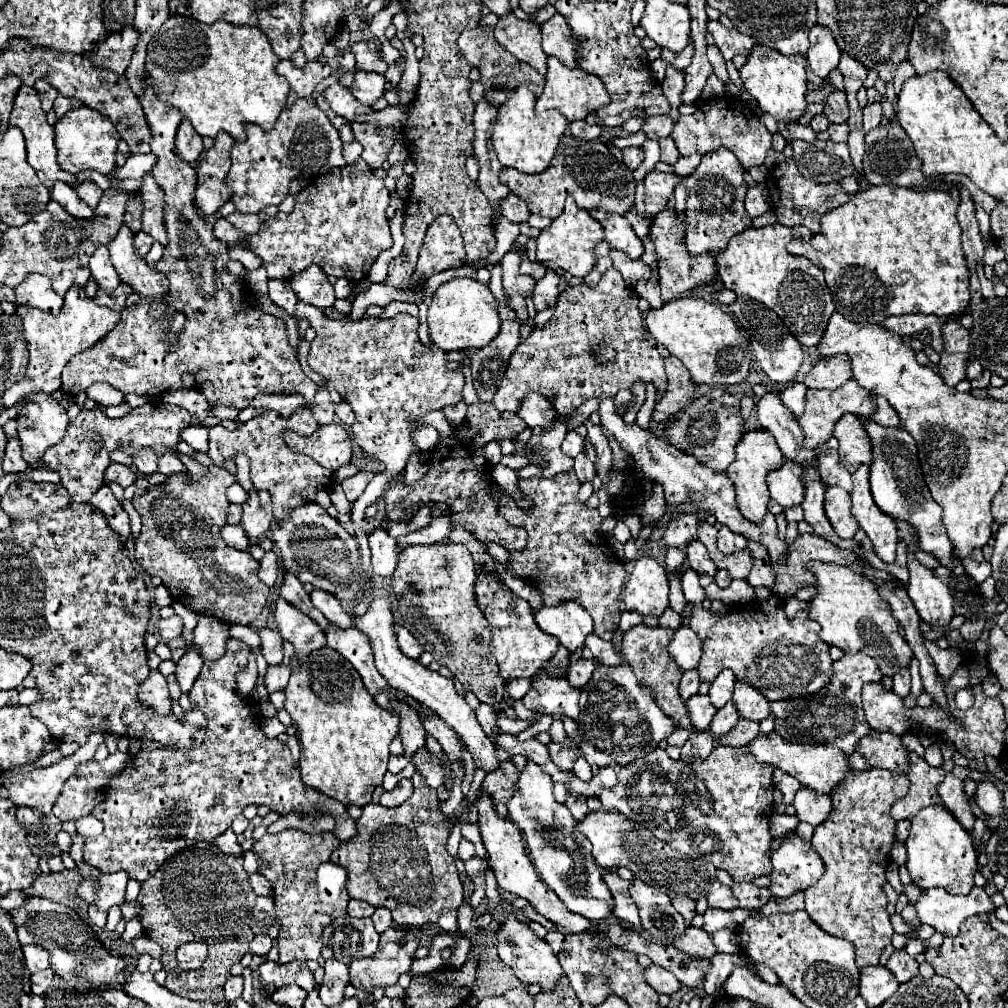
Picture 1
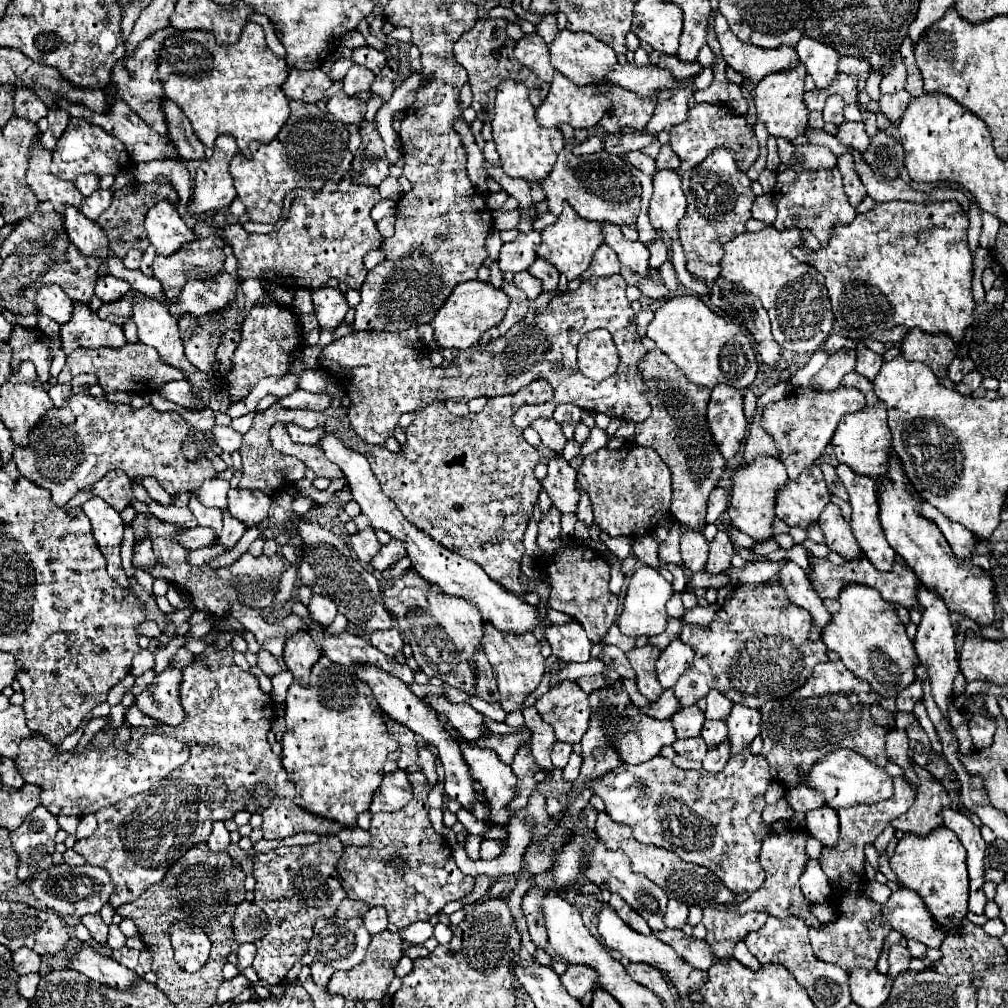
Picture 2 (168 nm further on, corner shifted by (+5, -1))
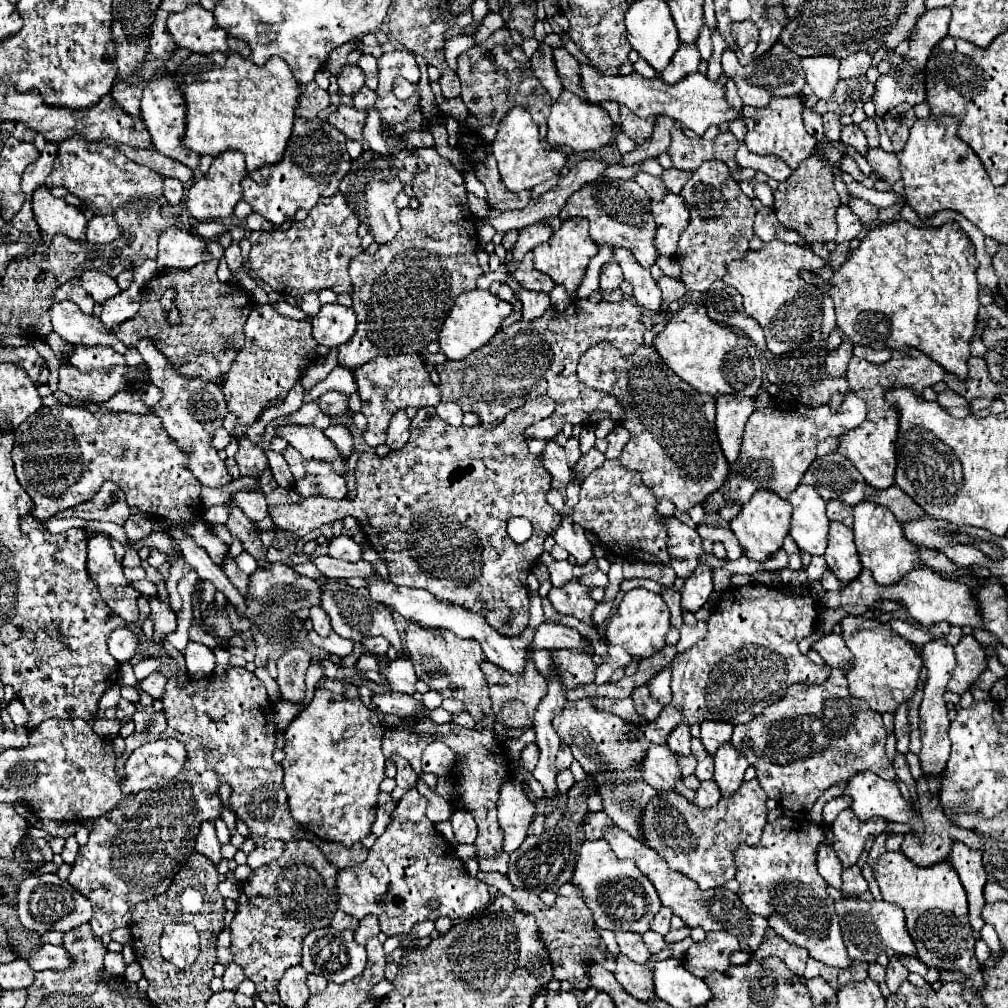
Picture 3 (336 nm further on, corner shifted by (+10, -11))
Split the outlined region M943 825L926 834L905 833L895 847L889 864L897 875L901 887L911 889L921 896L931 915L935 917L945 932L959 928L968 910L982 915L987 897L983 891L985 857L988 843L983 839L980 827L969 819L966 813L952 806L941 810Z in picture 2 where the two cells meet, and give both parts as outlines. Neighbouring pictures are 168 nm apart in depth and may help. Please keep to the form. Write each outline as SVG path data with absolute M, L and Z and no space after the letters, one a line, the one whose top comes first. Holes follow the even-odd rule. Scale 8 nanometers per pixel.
M952 806L941 810L943 826L951 829L966 850L966 864L968 868L968 910L976 915L982 915L987 897L983 891L985 872L987 870L985 857L988 843L983 839L980 827L969 819L966 813L954 809Z
M940 825L926 834L905 833L896 846L889 864L901 887L911 889L921 896L945 932L958 929L968 912L969 890L966 850L960 839L951 829Z

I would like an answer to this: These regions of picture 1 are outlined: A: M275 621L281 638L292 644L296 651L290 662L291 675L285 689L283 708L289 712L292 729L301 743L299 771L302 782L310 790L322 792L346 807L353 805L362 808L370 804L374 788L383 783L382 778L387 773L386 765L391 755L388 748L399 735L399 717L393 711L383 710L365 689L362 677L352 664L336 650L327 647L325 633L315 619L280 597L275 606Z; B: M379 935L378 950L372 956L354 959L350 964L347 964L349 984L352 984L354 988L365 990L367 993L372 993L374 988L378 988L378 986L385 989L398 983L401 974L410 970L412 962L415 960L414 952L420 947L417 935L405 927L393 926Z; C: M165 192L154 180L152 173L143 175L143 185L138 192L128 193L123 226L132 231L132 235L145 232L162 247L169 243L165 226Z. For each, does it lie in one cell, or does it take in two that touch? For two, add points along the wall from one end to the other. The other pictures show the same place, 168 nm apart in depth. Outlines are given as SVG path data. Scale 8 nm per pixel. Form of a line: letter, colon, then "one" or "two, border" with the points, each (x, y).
A: two, border (326, 647), (313, 650), (303, 660), (294, 656)
B: one
C: two, border (139, 191), (143, 201), (141, 231)

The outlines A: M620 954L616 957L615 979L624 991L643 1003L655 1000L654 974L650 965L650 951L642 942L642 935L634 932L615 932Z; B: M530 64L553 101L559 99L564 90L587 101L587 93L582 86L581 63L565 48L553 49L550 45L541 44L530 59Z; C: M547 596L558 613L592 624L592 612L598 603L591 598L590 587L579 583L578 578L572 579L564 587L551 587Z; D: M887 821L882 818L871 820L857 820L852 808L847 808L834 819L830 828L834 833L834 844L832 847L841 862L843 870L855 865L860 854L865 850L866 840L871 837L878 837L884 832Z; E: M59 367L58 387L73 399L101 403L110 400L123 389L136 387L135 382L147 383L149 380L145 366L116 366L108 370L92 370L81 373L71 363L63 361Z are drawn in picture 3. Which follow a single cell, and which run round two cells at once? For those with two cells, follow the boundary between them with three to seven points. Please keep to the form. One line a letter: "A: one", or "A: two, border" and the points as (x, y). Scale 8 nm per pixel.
A: two, border (620, 953), (622, 952), (635, 963), (649, 964)
B: two, border (553, 49), (557, 75), (565, 89)
C: one
D: one
E: one

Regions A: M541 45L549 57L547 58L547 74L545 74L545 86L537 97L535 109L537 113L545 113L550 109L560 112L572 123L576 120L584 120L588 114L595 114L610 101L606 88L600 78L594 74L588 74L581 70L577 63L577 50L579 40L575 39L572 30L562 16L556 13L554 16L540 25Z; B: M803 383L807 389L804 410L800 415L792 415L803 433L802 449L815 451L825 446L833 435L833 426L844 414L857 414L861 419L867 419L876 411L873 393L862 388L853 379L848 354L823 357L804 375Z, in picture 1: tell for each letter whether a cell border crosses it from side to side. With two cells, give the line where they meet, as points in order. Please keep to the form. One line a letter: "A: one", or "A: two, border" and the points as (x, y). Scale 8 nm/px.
A: two, border (549, 57), (557, 57), (568, 67), (578, 67)
B: two, border (852, 379), (848, 379), (834, 389), (807, 389)

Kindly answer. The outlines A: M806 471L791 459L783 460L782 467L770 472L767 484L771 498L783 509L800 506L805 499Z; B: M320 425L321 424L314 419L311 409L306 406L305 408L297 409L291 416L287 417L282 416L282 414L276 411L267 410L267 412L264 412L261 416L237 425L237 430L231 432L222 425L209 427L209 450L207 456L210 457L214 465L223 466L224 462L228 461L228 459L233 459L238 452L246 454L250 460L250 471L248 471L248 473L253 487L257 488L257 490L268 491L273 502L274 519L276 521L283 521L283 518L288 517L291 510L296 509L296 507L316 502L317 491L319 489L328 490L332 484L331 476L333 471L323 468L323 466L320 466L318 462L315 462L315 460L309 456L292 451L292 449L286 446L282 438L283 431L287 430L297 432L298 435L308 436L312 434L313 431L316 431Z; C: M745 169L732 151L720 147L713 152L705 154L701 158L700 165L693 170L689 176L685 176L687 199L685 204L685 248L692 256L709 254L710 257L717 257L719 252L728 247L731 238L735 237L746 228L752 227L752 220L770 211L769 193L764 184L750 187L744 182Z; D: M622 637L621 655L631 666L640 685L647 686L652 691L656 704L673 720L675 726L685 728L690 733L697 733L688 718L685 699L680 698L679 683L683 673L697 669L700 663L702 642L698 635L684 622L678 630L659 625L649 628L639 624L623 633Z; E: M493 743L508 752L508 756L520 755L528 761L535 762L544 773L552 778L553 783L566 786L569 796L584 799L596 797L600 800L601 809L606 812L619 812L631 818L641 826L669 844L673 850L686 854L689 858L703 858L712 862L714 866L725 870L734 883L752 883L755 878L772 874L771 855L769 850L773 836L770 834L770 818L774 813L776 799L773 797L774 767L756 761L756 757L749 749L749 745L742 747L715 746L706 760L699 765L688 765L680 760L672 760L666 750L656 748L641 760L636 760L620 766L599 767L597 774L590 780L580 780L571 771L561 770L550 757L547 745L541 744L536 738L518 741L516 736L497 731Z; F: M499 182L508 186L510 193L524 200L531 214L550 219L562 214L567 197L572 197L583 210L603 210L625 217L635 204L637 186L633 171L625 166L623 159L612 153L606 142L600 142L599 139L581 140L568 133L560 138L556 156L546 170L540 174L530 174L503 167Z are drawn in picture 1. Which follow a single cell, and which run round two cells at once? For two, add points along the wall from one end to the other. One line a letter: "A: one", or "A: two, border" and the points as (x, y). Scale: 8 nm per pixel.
A: one
B: one
C: two, border (749, 188), (744, 198), (744, 209), (753, 218)
D: two, border (675, 630), (668, 642), (667, 651), (673, 662), (683, 672)
E: one
F: one

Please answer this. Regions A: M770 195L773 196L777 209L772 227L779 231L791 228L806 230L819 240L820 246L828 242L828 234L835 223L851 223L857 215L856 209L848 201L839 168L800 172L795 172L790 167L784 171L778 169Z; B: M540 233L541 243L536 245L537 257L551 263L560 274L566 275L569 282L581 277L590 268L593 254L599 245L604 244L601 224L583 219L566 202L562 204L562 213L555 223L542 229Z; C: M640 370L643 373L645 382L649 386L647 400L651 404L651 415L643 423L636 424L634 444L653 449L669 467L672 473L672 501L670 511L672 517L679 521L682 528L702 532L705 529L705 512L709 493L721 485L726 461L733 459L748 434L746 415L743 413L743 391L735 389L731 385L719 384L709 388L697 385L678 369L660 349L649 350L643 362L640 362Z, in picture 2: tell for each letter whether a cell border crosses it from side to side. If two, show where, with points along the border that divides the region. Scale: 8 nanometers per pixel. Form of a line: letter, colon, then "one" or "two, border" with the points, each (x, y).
A: one
B: one
C: two, border (711, 390), (706, 402), (705, 420), (715, 447), (726, 460)

